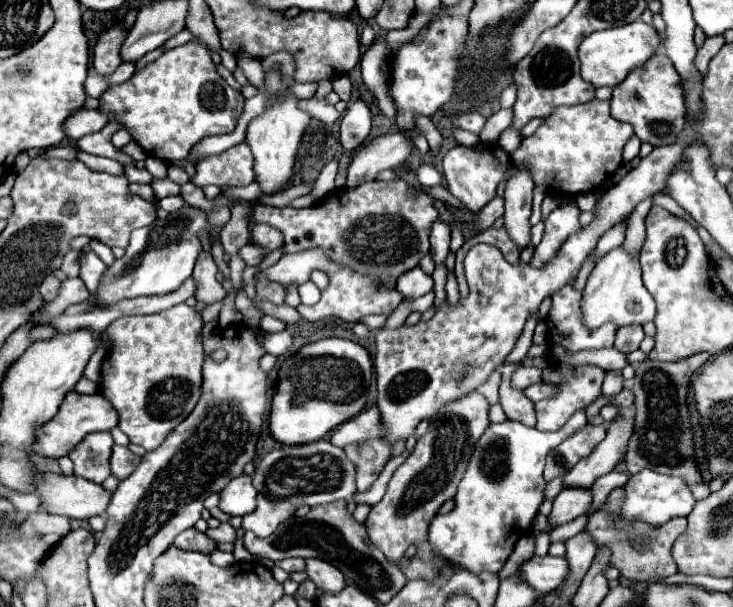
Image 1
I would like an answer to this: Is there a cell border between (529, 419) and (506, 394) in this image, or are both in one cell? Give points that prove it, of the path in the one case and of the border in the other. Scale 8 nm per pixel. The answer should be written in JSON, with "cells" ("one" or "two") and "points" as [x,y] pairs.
{"cells":"one","points":[[518,406]]}

